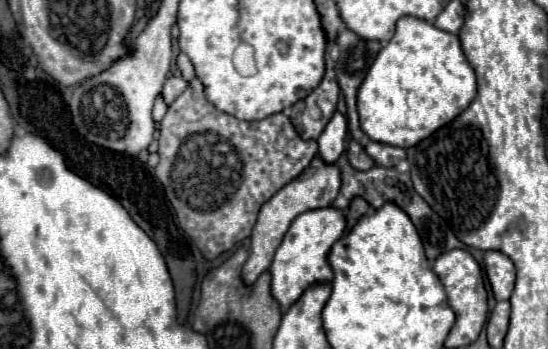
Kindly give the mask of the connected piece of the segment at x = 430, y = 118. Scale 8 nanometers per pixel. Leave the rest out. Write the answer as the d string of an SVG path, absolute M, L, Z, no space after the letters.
M403 16L397 22L395 36L379 52L379 58L375 58L371 70L367 72L367 78L363 80L363 86L359 86L357 108L359 108L361 128L375 142L399 148L411 148L421 140L429 138L441 126L455 120L475 100L475 90L477 90L475 72L463 54L459 36L439 30L427 20L415 16Z

